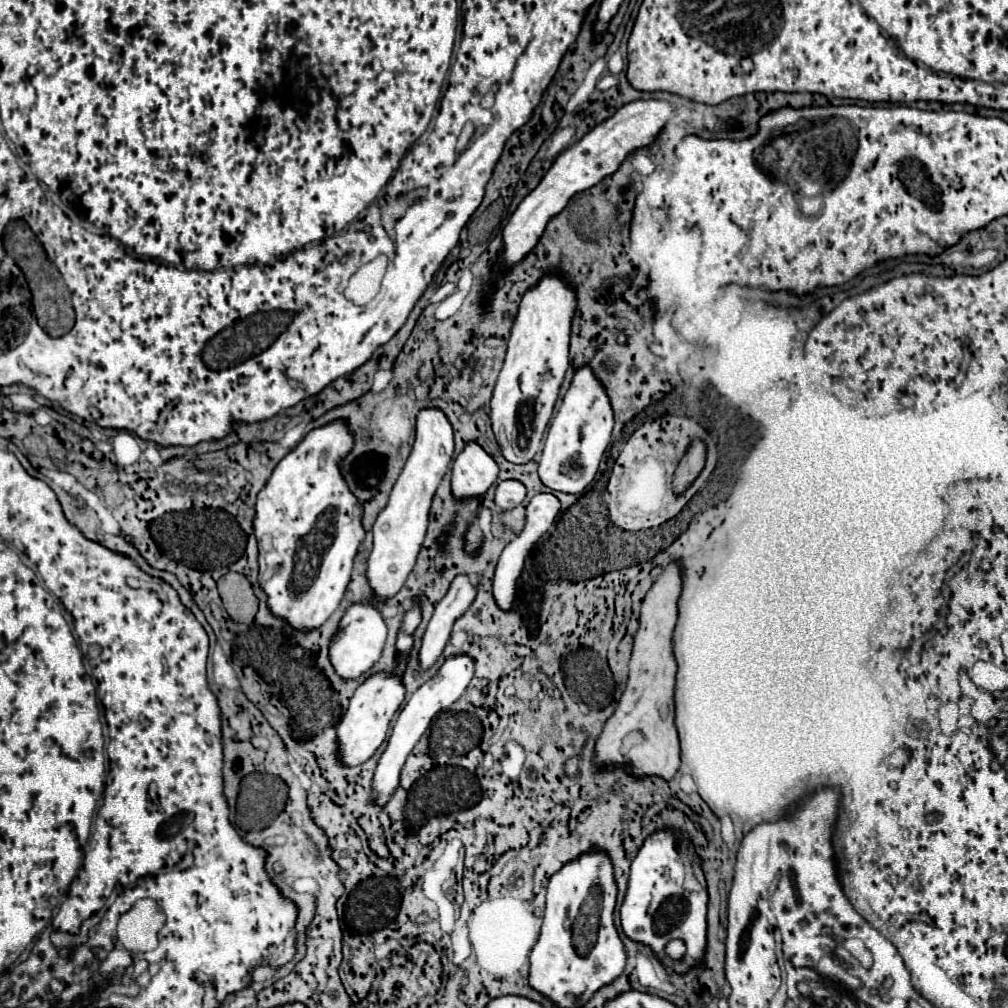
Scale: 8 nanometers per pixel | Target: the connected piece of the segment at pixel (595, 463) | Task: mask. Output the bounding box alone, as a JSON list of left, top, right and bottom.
[539,364,613,494]

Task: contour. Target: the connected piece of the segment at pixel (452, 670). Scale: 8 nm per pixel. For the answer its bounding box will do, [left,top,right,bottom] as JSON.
[371,656,473,808]

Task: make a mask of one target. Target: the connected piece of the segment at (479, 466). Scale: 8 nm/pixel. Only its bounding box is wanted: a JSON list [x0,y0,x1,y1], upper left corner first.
[451,442,499,498]

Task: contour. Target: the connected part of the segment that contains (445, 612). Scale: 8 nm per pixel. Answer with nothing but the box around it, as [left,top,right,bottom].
[417,576,475,670]

